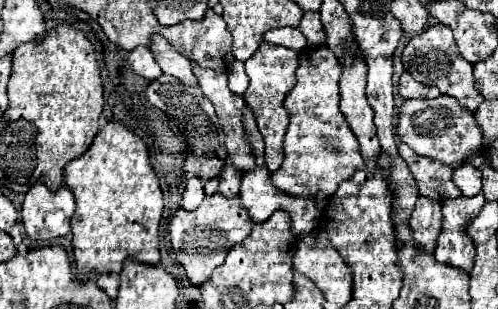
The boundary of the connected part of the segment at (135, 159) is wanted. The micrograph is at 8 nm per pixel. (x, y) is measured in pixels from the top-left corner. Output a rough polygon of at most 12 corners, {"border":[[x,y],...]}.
{"border":[[109,121],[65,165],[79,273],[159,263],[163,193]]}

